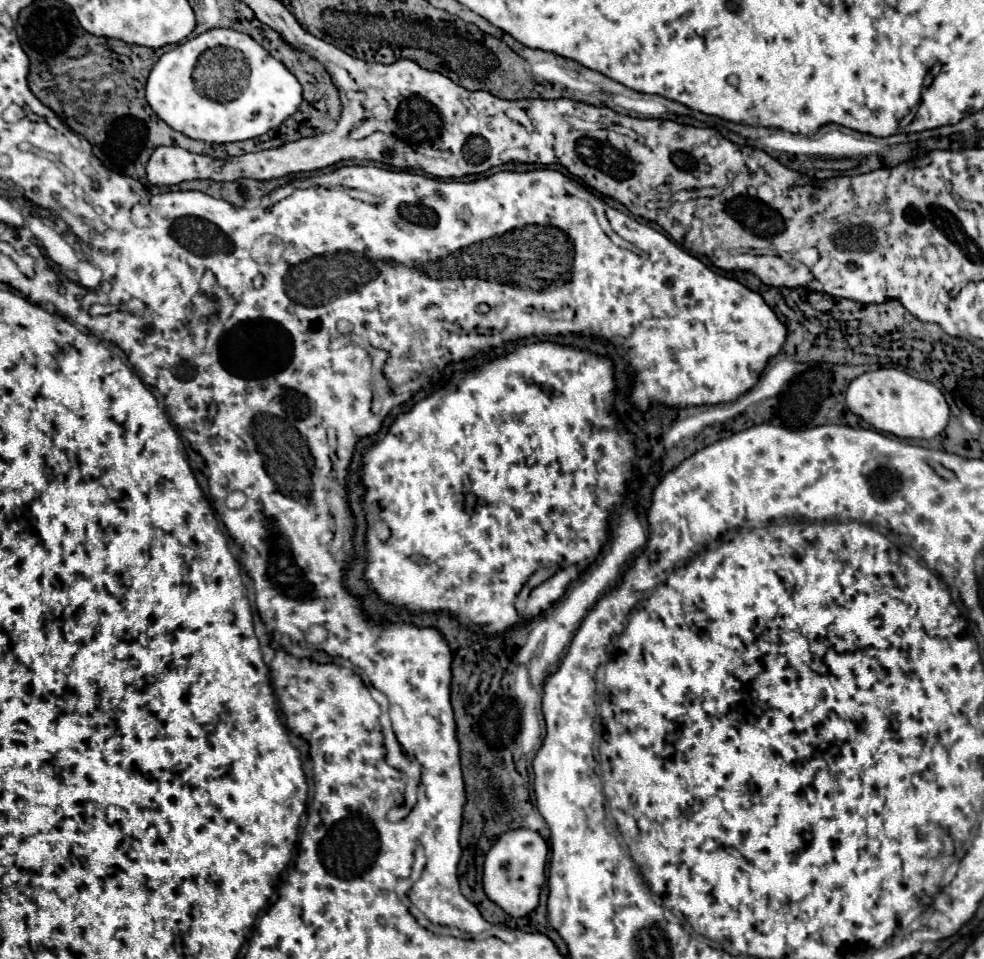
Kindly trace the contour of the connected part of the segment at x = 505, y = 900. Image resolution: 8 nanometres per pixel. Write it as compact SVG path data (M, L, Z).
M517 828L505 832L487 852L483 868L483 888L489 900L501 906L509 916L527 916L539 904L541 886L545 882L545 860L547 860L547 842L533 830Z

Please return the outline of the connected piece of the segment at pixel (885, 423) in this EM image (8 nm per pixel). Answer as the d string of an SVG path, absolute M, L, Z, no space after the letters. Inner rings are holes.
M879 368L875 372L865 372L859 378L855 378L845 392L846 407L853 414L861 416L867 424L871 424L879 432L889 432L899 438L935 438L941 434L949 422L949 406L945 402L945 396L939 388L935 388L931 382L913 378L911 374L897 370L897 368Z

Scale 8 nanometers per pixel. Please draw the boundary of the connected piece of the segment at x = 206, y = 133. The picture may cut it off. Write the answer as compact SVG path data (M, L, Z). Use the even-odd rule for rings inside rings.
M213 28L165 52L147 78L145 98L153 112L173 130L211 144L257 138L281 126L303 100L299 80L279 60L271 58L263 46L255 44L251 36L231 28Z

